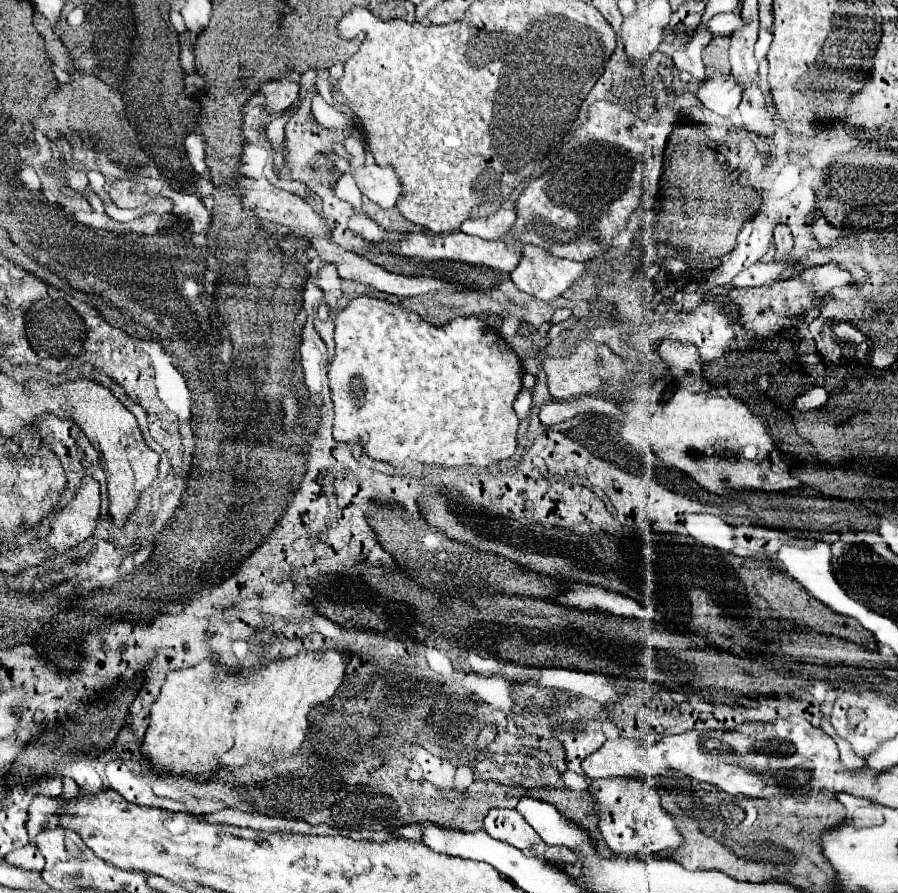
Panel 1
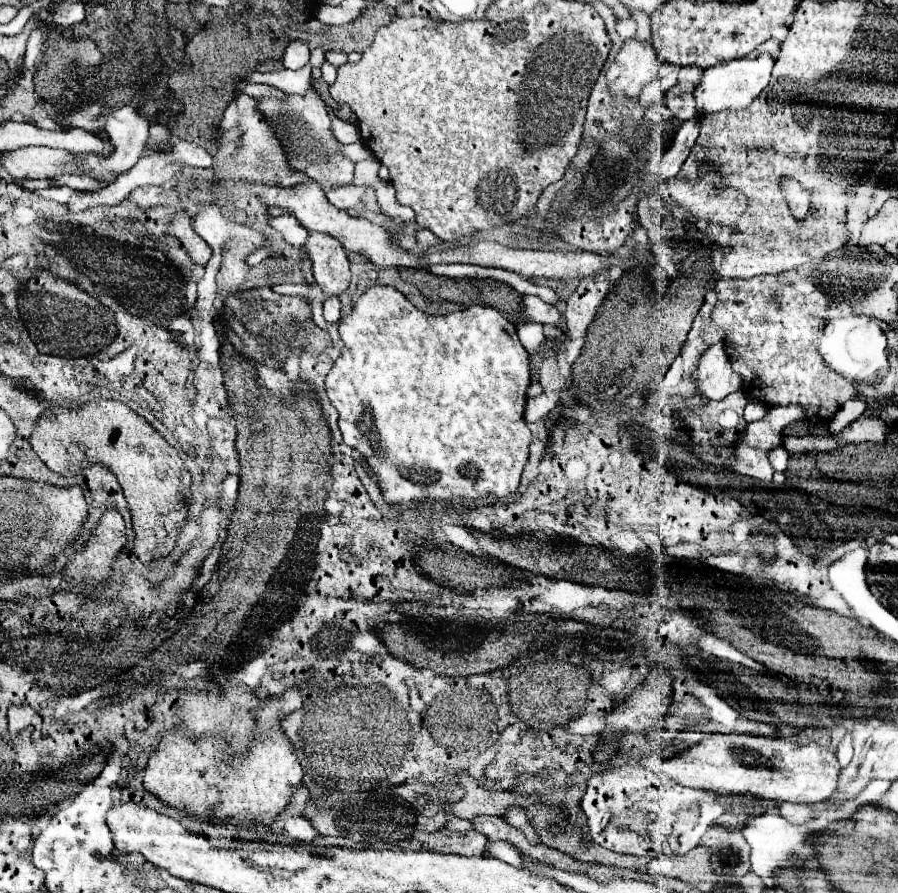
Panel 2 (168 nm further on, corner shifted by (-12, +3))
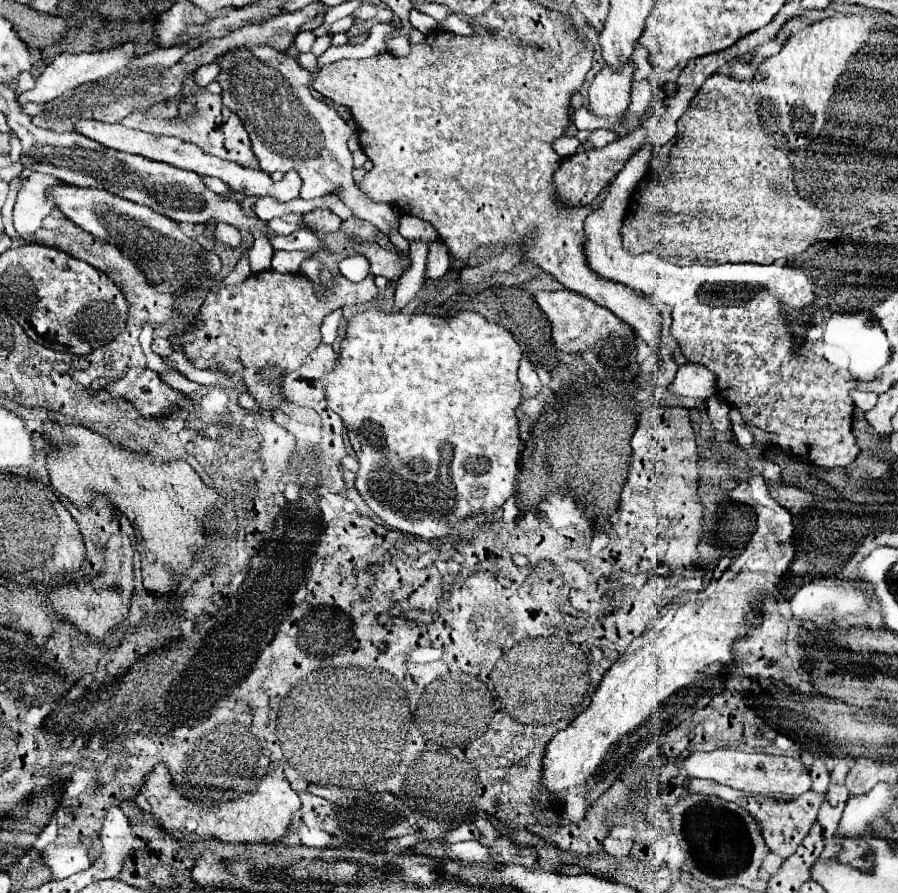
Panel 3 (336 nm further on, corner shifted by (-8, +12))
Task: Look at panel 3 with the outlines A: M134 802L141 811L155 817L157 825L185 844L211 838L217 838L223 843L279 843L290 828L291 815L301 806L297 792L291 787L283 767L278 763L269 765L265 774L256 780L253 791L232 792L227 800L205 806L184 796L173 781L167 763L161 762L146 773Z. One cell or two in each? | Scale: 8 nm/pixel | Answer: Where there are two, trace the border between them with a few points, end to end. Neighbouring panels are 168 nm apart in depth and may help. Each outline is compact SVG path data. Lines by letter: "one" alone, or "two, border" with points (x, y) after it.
A: one

